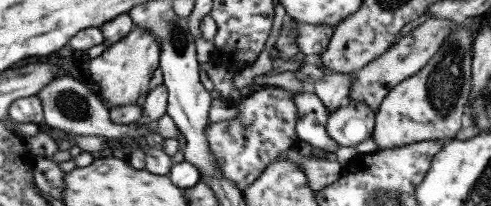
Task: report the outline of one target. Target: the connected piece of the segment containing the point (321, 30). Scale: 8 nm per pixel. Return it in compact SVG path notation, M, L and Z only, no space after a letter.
M295 23L295 44L304 55L320 55L328 46L333 35L330 25Z

